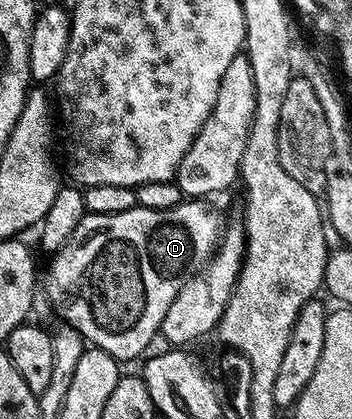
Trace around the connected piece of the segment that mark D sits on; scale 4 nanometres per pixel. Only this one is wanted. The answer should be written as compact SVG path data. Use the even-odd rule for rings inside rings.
M182 201L170 209L146 209L137 205L126 213L114 213L113 215L85 214L84 220L74 229L74 233L62 245L62 249L51 256L52 264L48 267L48 276L45 279L43 276L42 279L42 286L50 295L55 314L67 326L77 327L91 346L102 348L106 353L113 355L117 361L125 361L124 359L139 360L142 356L142 349L149 344L151 338L158 334L162 325L162 317L166 317L166 309L170 309L170 301L174 301L174 297L178 297L178 289L182 280L189 275L195 275L207 263L213 251L216 250L216 244L220 242L222 234L220 219L204 203L207 202Z

